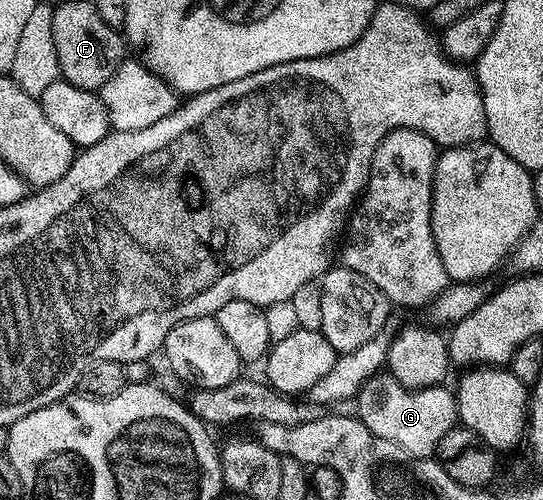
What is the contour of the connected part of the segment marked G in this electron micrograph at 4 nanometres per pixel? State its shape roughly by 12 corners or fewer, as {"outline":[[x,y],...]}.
{"outline":[[372,376],[355,415],[424,460],[458,427],[448,387]]}

